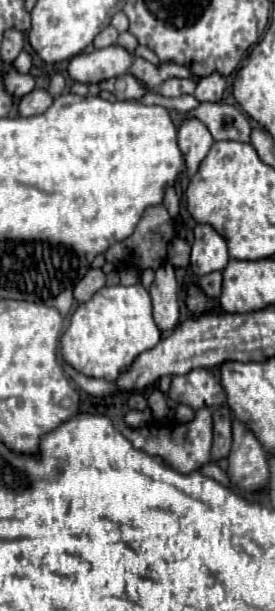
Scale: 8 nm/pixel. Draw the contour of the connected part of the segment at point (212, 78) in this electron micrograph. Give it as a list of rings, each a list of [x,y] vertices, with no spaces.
[[[212,72],[210,76],[204,76],[198,80],[194,96],[200,102],[220,102],[224,88],[226,88],[226,78],[218,72]]]

